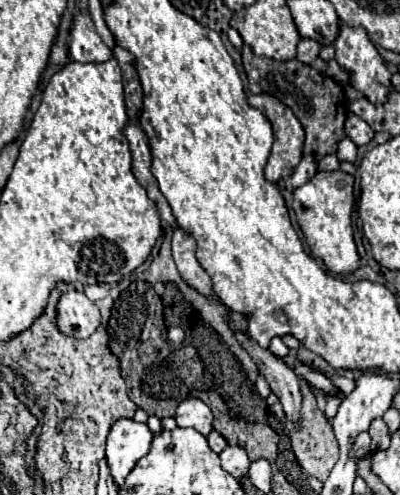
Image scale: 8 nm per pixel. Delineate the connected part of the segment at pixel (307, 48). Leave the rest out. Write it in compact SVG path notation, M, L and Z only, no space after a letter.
M300 39L300 43L298 43L298 61L302 61L302 63L306 63L306 65L312 65L312 61L318 57L318 53L320 53L320 43L318 41L314 41L314 39Z

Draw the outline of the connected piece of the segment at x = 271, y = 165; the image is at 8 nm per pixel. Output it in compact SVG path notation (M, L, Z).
M250 95L248 103L254 109L262 111L274 129L274 147L264 169L266 179L276 183L290 177L290 173L300 163L304 149L304 129L300 121L294 117L292 109L280 103L274 95Z

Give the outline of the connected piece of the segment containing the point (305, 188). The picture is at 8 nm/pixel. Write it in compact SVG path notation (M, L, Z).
M336 169L330 173L318 171L308 183L294 189L294 211L298 225L306 237L306 243L310 245L310 251L314 257L320 257L324 265L332 273L350 273L358 269L358 253L352 237L352 207L354 207L354 195L352 195L354 177Z

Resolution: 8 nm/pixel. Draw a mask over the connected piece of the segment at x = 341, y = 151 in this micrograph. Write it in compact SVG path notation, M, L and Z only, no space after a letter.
M348 137L338 145L338 157L340 161L356 161L356 145Z

